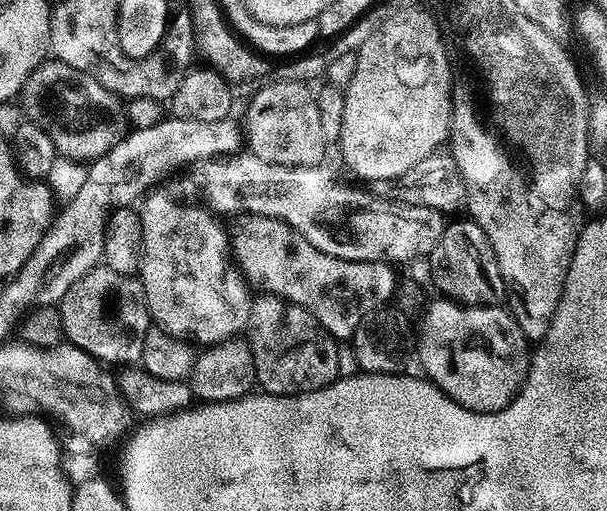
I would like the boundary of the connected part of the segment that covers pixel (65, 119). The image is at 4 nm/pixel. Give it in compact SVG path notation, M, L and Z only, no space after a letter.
M45 59L24 81L18 94L18 105L23 116L39 127L53 141L57 154L69 157L71 161L91 163L110 151L129 132L128 117L124 114L125 102L110 92L102 83L98 83L88 73L78 71L66 63L55 59Z

